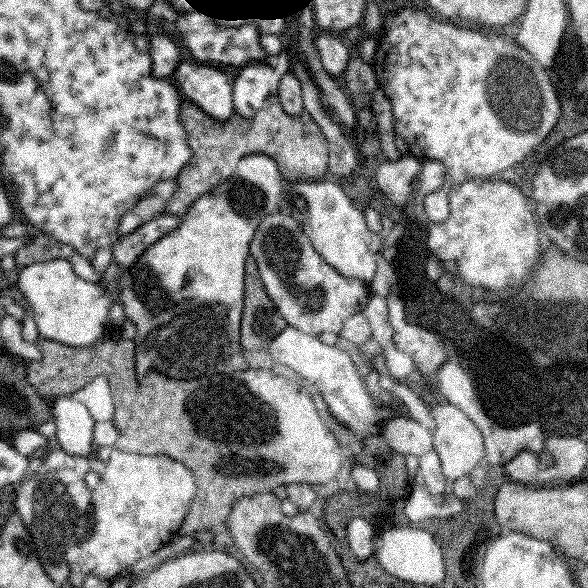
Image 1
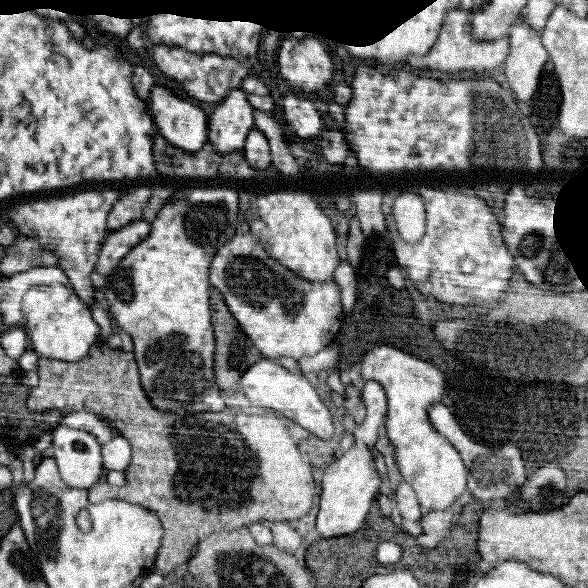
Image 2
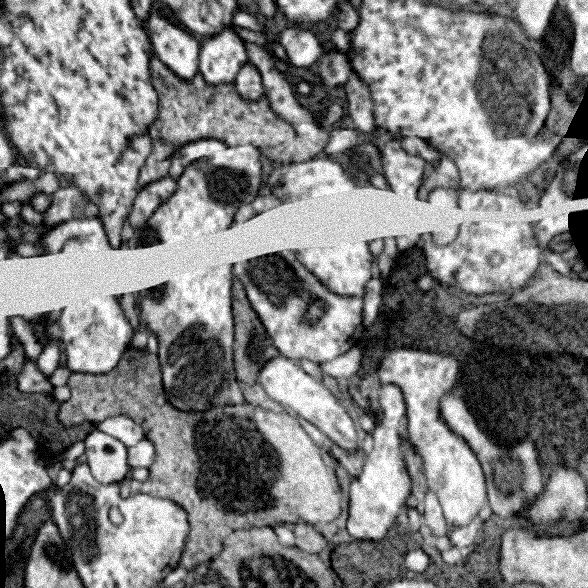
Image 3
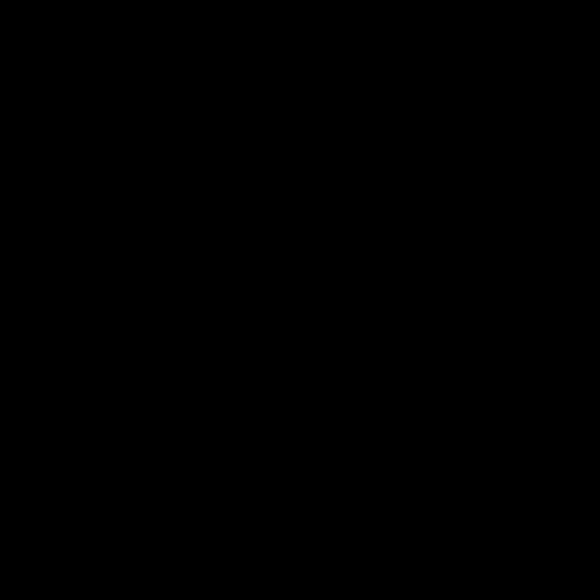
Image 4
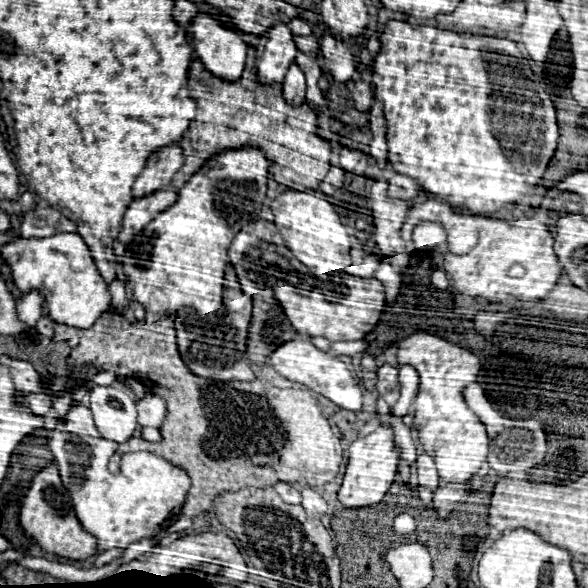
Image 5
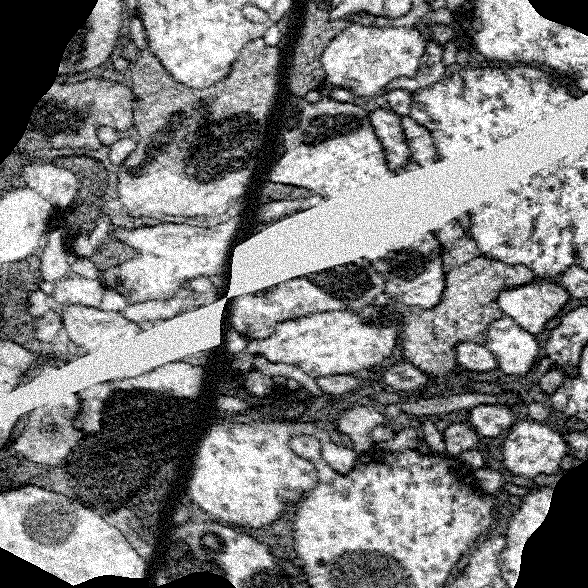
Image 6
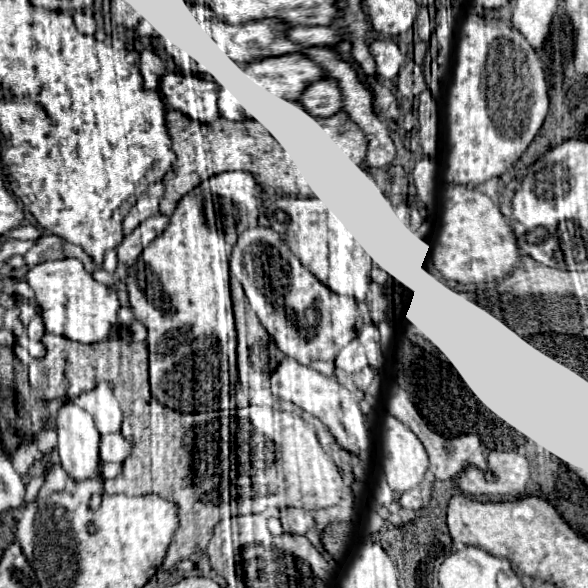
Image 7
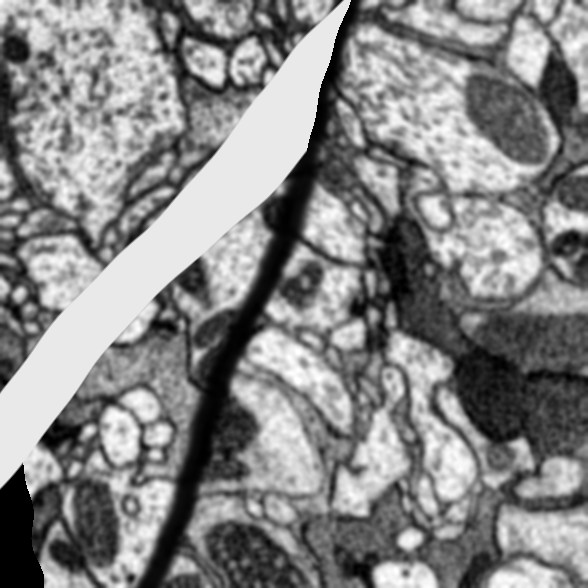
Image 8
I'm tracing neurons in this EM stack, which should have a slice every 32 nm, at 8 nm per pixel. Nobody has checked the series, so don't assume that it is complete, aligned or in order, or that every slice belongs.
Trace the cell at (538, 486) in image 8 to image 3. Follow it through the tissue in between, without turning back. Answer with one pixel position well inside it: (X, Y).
(566, 498)

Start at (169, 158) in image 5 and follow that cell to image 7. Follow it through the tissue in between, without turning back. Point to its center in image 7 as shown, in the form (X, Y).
(146, 208)

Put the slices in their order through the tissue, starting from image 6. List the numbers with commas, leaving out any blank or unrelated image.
6, 1, 7, 8, 3, 2, 5

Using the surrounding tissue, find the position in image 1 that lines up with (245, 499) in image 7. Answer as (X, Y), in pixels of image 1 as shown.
(257, 473)

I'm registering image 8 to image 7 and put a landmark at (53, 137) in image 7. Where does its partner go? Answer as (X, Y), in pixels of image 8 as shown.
(63, 100)

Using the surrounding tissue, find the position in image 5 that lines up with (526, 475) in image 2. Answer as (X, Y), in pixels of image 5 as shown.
(545, 450)

